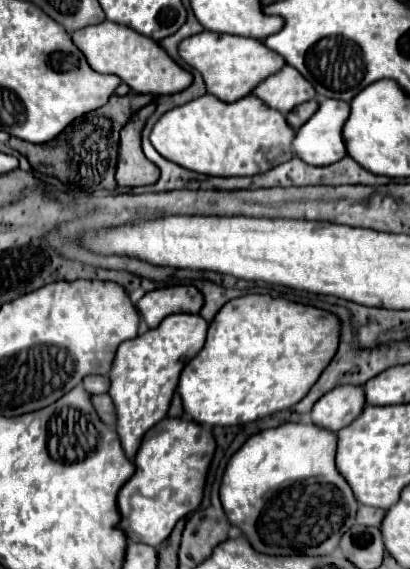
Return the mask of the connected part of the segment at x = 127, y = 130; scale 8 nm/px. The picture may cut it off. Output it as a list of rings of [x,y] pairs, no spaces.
[[[155,104],[143,108],[133,116],[133,120],[121,130],[119,144],[119,164],[117,164],[117,184],[119,186],[145,186],[159,180],[159,168],[145,158],[141,150],[141,132],[147,118],[153,114]]]

